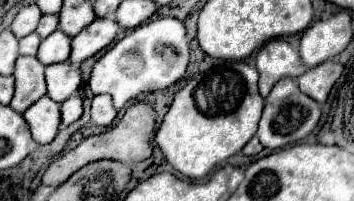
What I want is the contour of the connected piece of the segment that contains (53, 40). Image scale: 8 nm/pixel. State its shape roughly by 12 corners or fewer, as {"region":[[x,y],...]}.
{"region":[[57,29],[41,41],[43,65],[67,61],[71,37]]}

